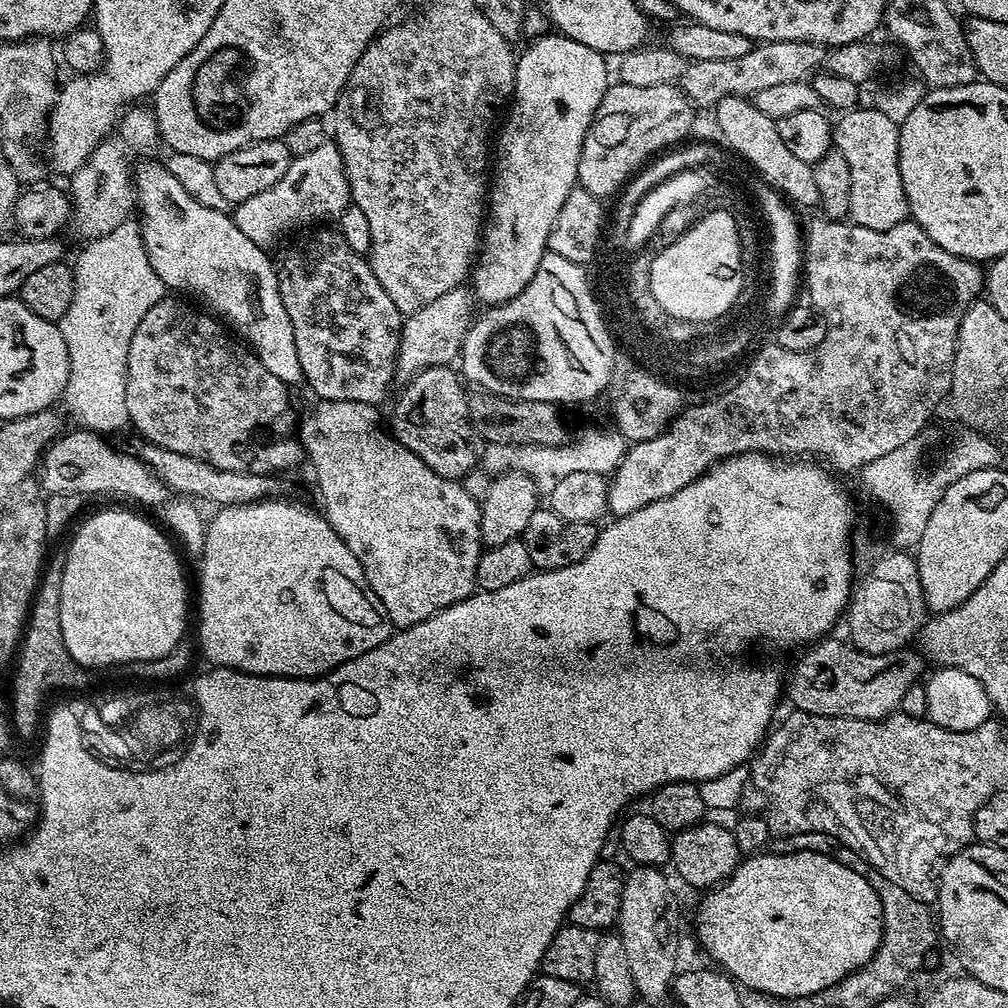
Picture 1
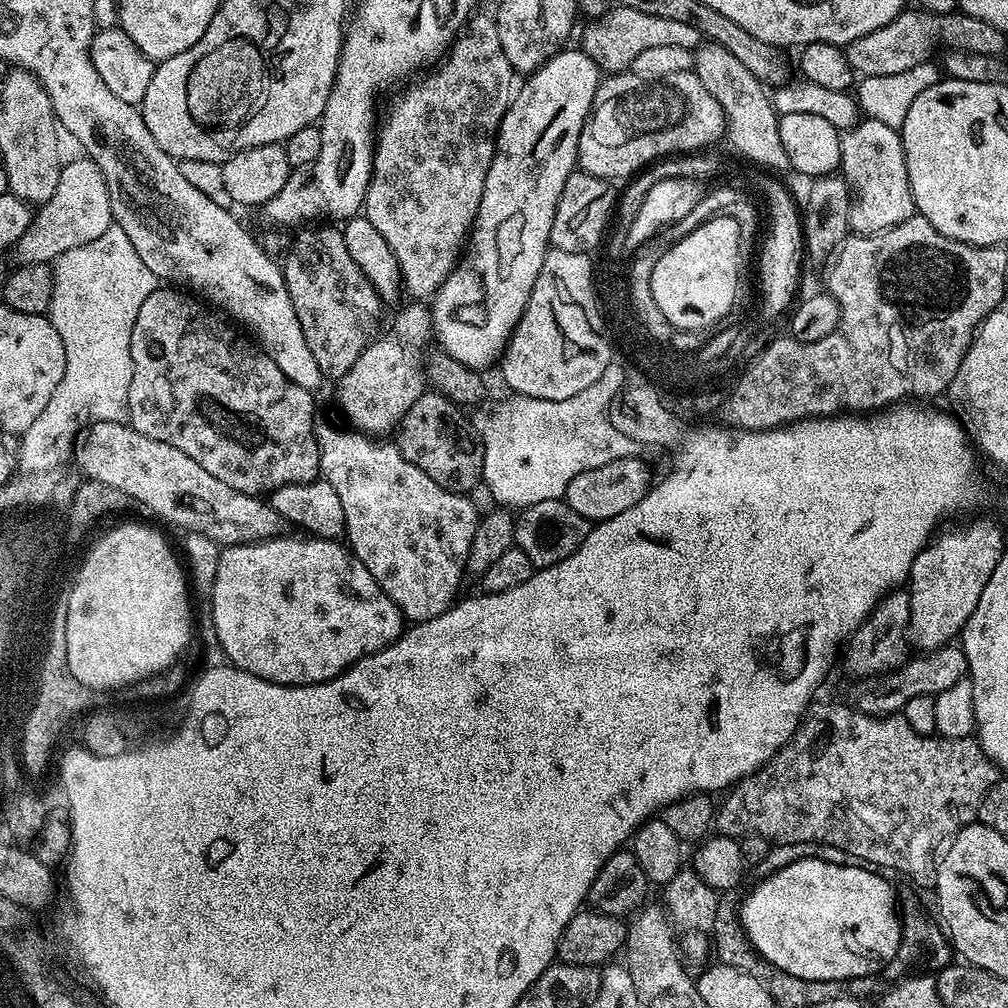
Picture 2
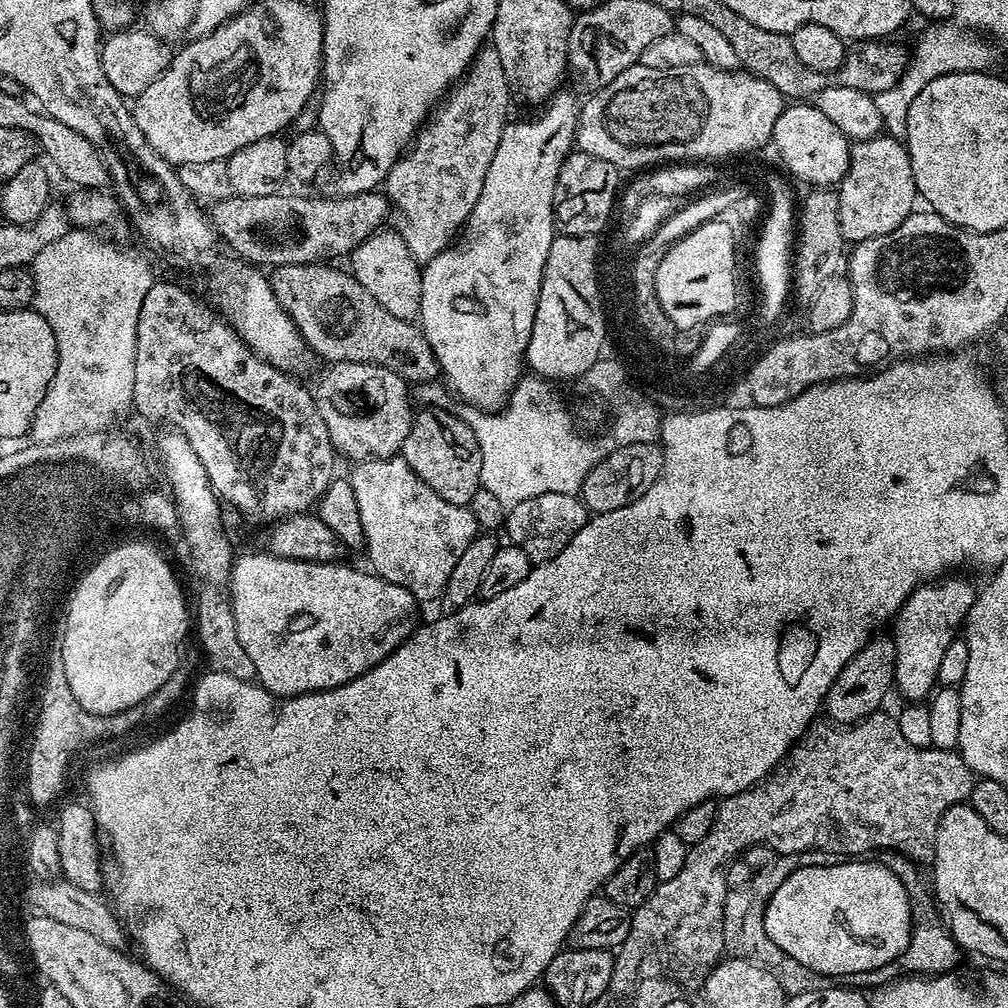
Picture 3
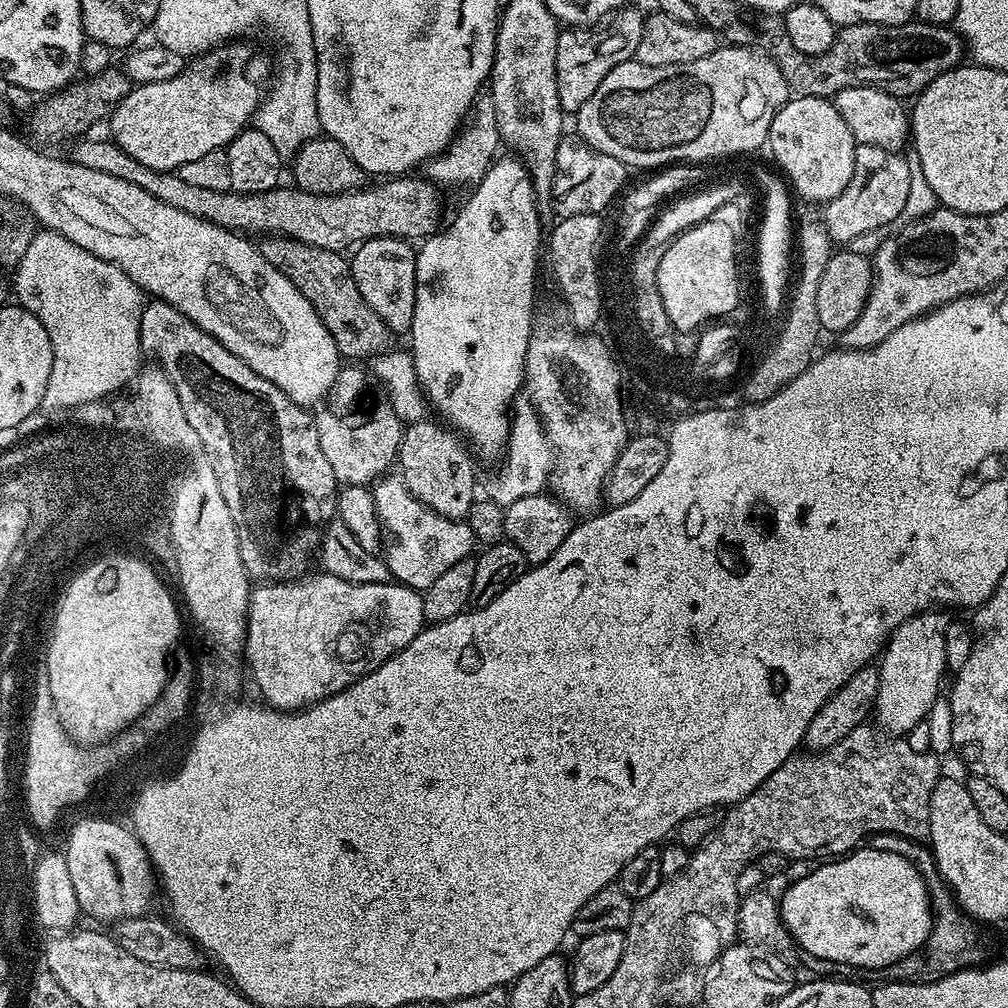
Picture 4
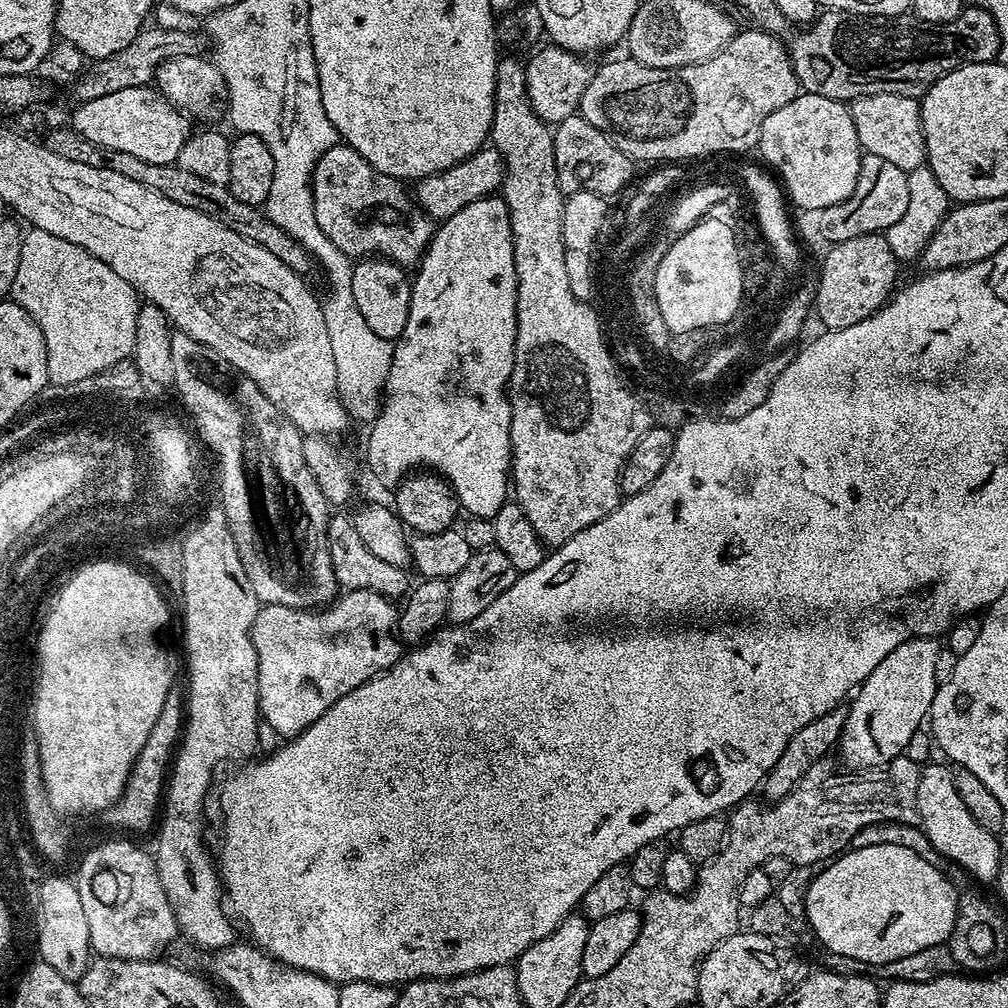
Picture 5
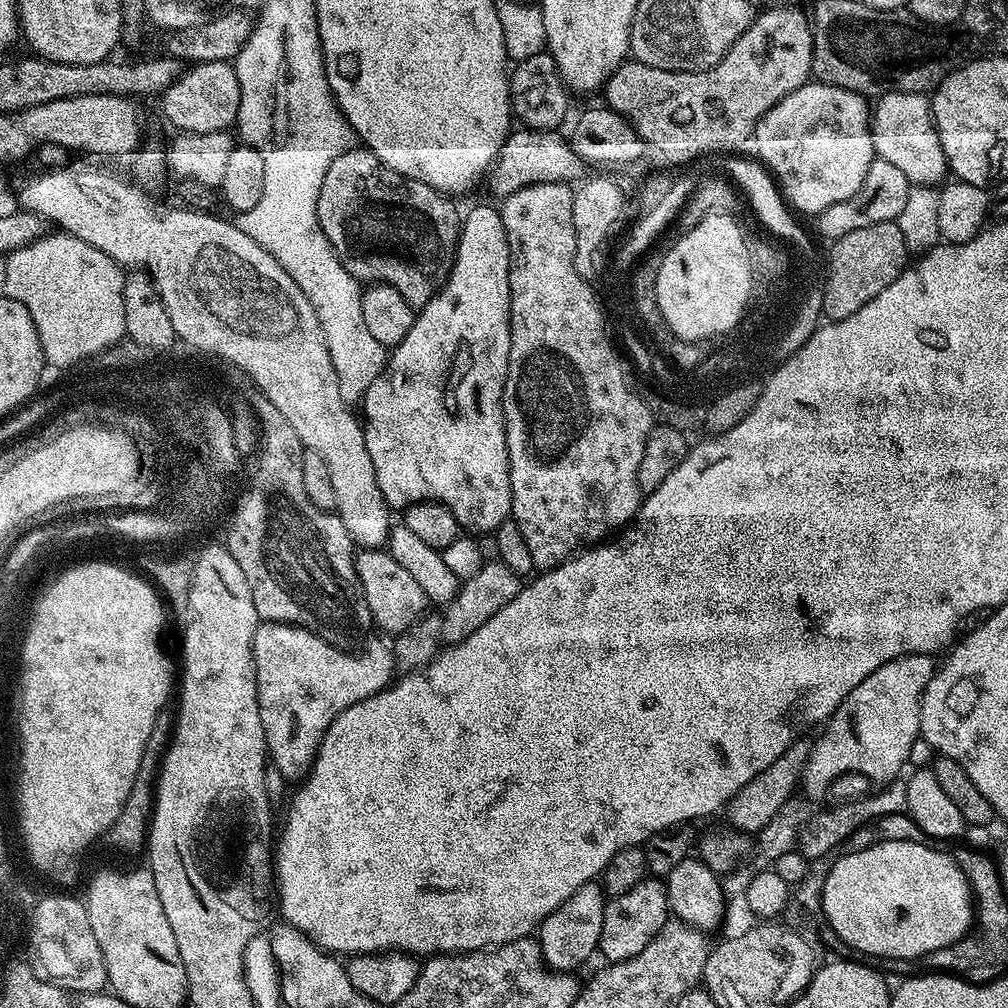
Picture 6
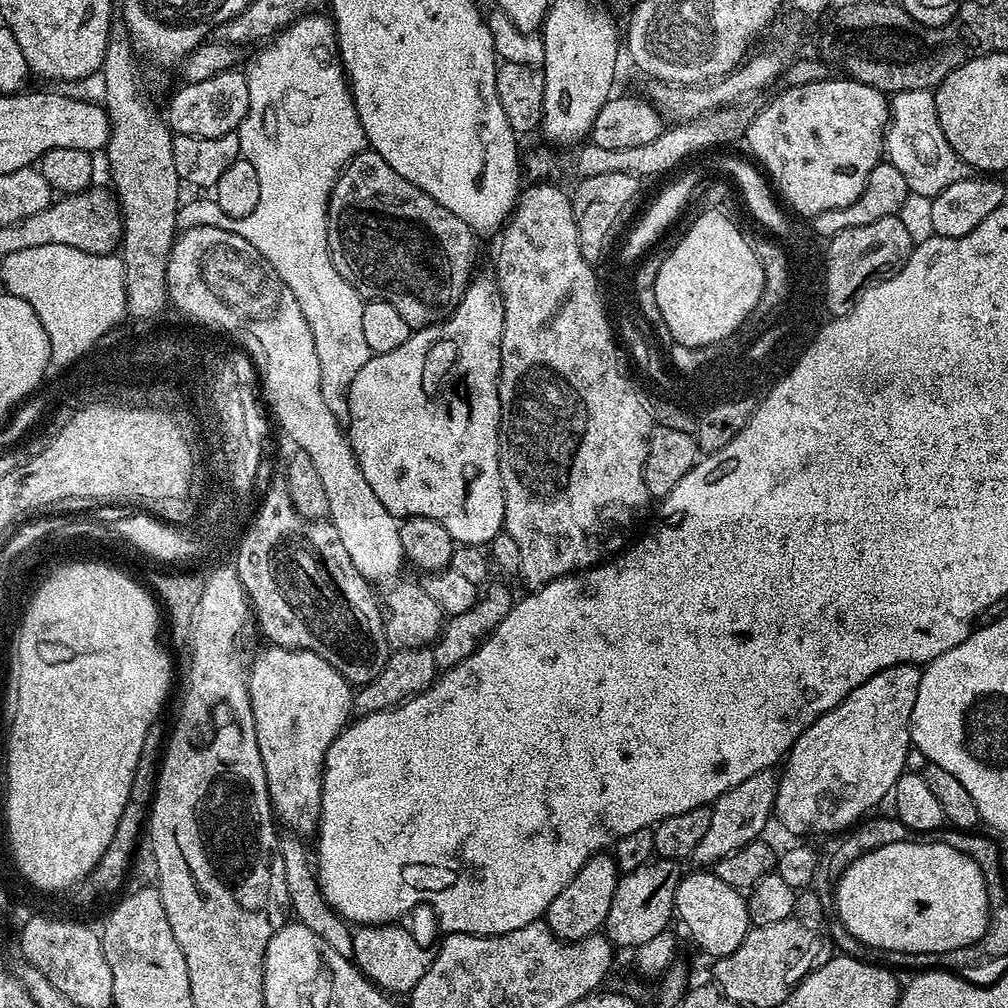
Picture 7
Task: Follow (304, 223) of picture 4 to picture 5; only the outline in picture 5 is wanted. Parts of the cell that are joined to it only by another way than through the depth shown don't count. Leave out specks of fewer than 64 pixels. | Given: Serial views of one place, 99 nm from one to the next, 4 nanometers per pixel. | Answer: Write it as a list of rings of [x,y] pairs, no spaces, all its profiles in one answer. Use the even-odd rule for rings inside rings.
[[[485,146],[462,162],[436,172],[433,176],[423,177],[415,185],[414,199],[433,221],[443,222],[458,214],[458,210],[470,206],[470,202],[478,202],[482,198],[499,193],[504,183],[505,171],[504,156],[495,146]]]

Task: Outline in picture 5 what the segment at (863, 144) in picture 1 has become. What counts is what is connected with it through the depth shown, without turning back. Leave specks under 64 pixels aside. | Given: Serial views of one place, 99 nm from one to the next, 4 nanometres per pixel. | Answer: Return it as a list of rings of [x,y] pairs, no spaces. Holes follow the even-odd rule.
[[[864,154],[860,157],[860,173],[854,186],[854,194],[819,213],[820,232],[829,245],[841,244],[850,238],[858,238],[875,232],[884,234],[894,226],[909,205],[908,173],[898,170],[894,162],[878,158],[878,154]]]

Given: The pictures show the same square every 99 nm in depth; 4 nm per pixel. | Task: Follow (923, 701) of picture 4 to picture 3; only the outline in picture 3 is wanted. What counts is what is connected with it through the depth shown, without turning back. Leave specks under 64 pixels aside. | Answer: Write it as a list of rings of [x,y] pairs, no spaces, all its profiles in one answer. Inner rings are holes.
[[[949,574],[915,588],[894,617],[894,623],[891,625],[893,628],[890,628],[896,651],[894,684],[898,692],[900,688],[901,694],[908,700],[920,700],[924,695],[927,697],[937,687],[936,675],[938,666],[942,666],[942,654],[946,654],[946,646],[950,646],[950,642],[957,639],[964,621],[970,614],[970,606],[974,606],[977,585],[972,585],[960,576],[963,575]]]

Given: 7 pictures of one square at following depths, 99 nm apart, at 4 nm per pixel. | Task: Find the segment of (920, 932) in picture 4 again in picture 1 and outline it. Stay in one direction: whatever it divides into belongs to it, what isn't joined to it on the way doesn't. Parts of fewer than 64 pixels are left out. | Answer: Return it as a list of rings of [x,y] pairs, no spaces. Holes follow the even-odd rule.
[[[772,851],[741,859],[731,876],[705,895],[708,897],[696,912],[696,936],[737,985],[795,1001],[834,986],[834,982],[870,962],[883,934],[882,902],[860,870],[832,856]]]

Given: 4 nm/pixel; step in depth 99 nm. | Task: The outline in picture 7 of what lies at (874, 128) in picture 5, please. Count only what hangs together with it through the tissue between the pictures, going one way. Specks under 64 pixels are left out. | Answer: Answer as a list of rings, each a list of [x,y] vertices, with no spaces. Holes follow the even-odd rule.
[[[929,89],[897,92],[890,100],[888,127],[884,134],[884,156],[887,163],[898,166],[906,178],[909,193],[928,197],[942,194],[946,186],[962,182],[973,175],[974,169],[946,142],[942,122],[938,122],[935,95]]]

